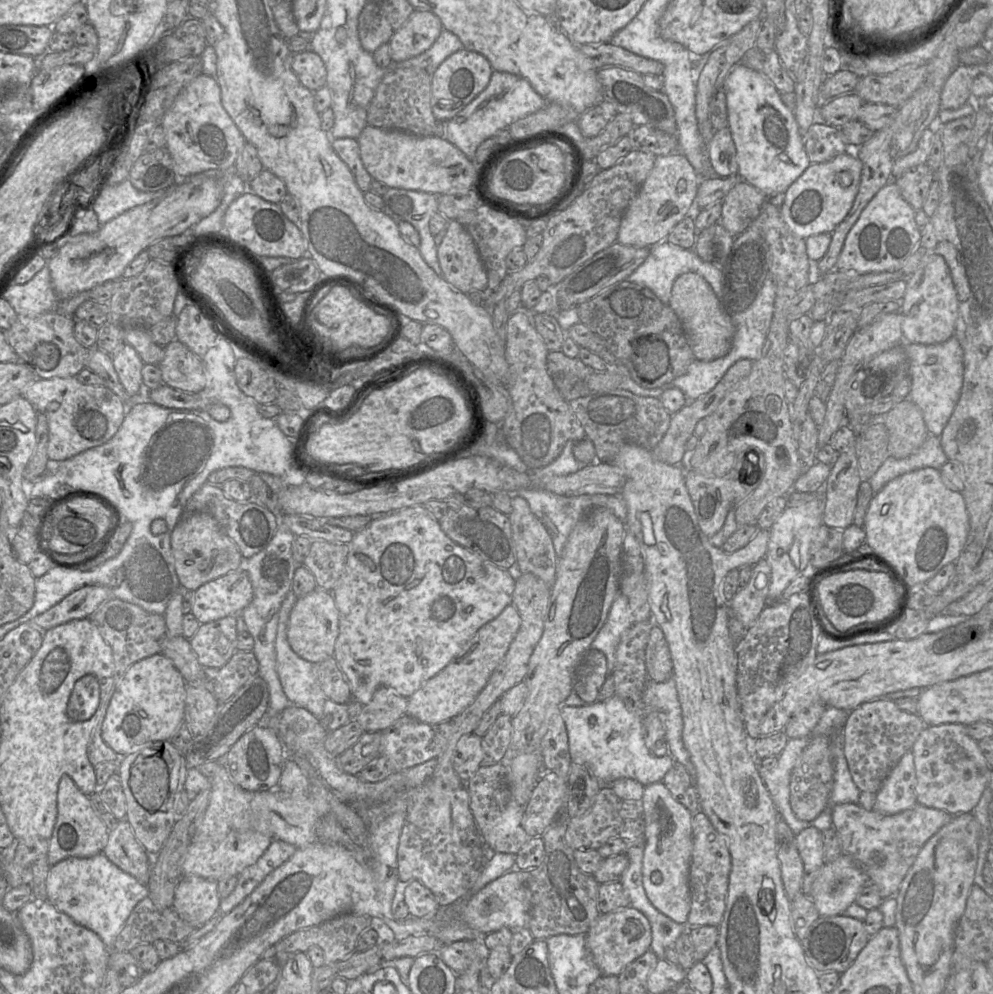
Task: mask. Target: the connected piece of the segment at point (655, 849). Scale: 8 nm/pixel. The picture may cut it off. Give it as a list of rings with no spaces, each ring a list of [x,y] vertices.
[[[662,782],[645,786],[640,804],[645,821],[642,875],[646,895],[658,911],[679,924],[686,924],[691,908],[689,873],[693,815],[673,798]]]

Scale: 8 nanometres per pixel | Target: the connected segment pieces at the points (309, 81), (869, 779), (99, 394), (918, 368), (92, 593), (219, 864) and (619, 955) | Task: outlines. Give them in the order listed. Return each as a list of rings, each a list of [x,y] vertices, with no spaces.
[[[311,49],[294,54],[291,69],[300,83],[312,92],[326,86],[325,64],[320,56]]]
[[[874,699],[850,711],[843,728],[843,746],[850,774],[860,792],[876,794],[925,727],[918,714],[899,709],[893,700]]]
[[[76,377],[34,379],[24,388],[21,396],[29,401],[37,413],[46,416],[48,423],[47,456],[50,462],[62,462],[85,450],[108,442],[121,426],[127,409],[122,400],[106,386],[84,385]]]
[[[955,335],[945,342],[932,345],[906,343],[903,339],[902,345],[909,359],[909,376],[912,380],[908,398],[922,410],[929,434],[939,437],[960,398],[964,351]]]
[[[103,585],[80,587],[44,613],[28,621],[41,631],[55,626],[88,618],[103,602],[112,597],[111,589]]]
[[[255,830],[230,832],[227,837],[217,843],[192,843],[188,847],[182,863],[182,877],[198,876],[204,879],[220,881],[239,876],[248,866],[253,865],[270,846],[273,838]]]
[[[628,906],[600,914],[585,935],[587,952],[605,976],[618,976],[631,962],[651,950],[652,930],[649,920],[639,910]]]

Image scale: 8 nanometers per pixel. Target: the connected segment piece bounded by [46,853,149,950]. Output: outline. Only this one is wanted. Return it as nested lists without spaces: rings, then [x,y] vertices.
[[[103,853],[61,860],[50,867],[46,886],[47,901],[76,923],[97,933],[109,950],[135,906],[149,895],[147,885],[120,869]]]

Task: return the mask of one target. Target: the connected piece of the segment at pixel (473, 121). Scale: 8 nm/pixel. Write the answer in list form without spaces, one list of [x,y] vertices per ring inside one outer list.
[[[493,70],[484,91],[448,121],[447,140],[474,162],[476,150],[483,141],[508,128],[518,119],[543,109],[547,104],[525,78]]]

